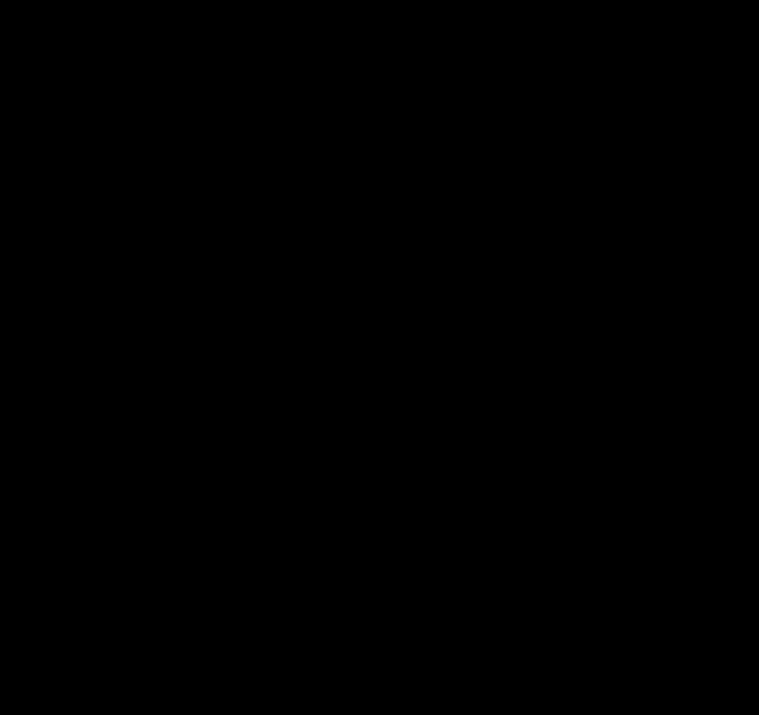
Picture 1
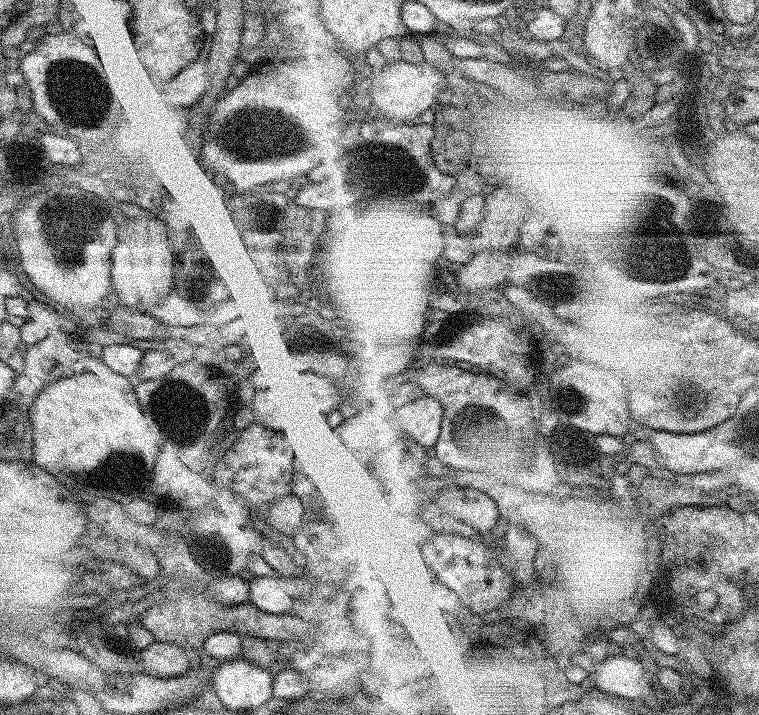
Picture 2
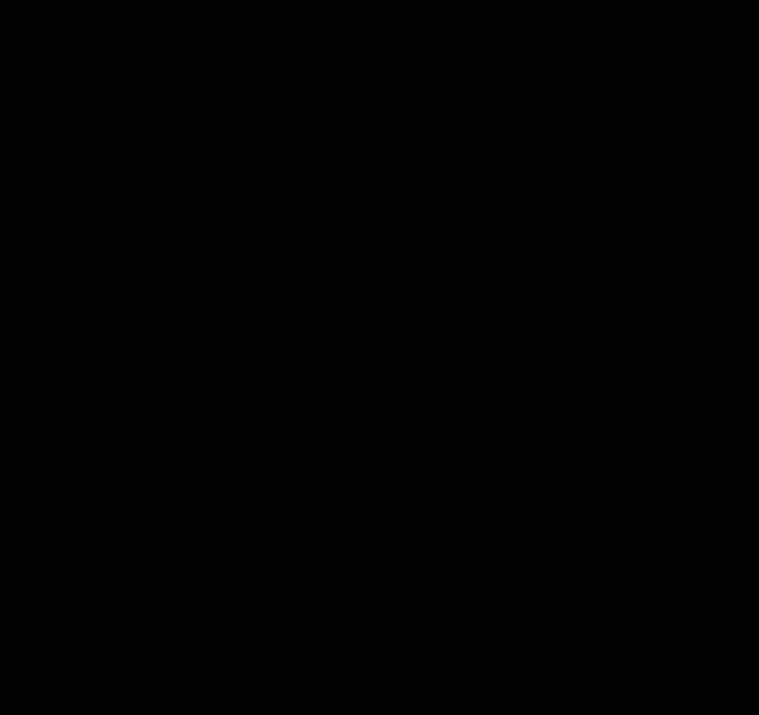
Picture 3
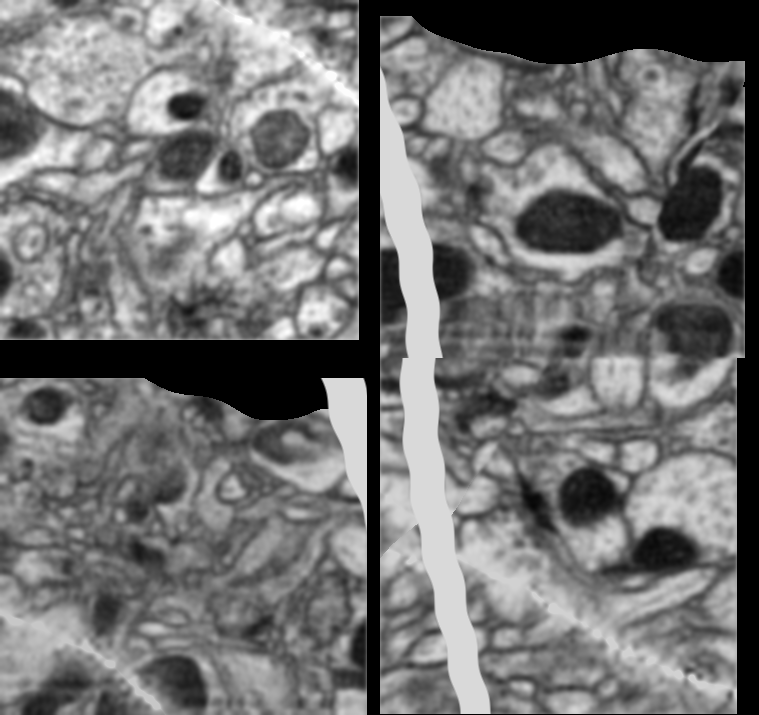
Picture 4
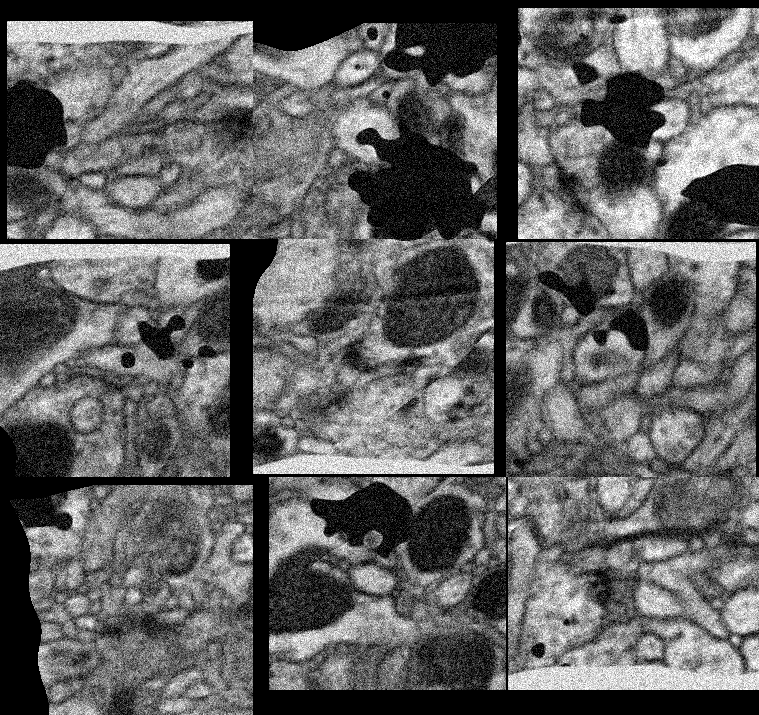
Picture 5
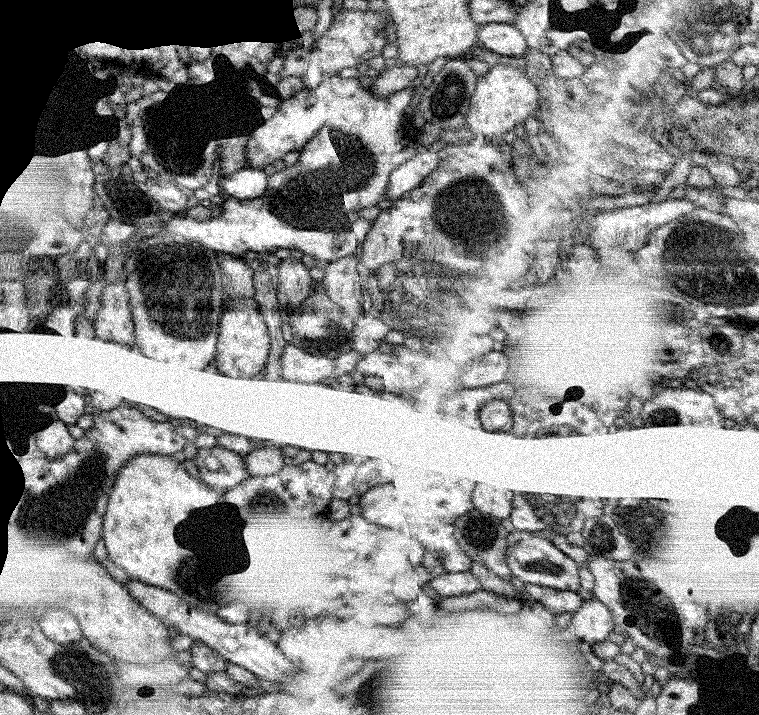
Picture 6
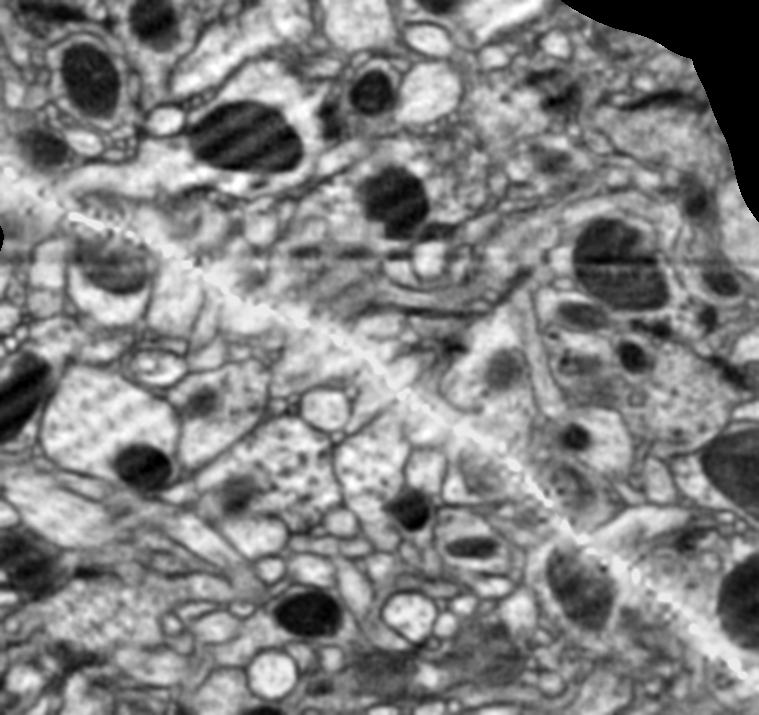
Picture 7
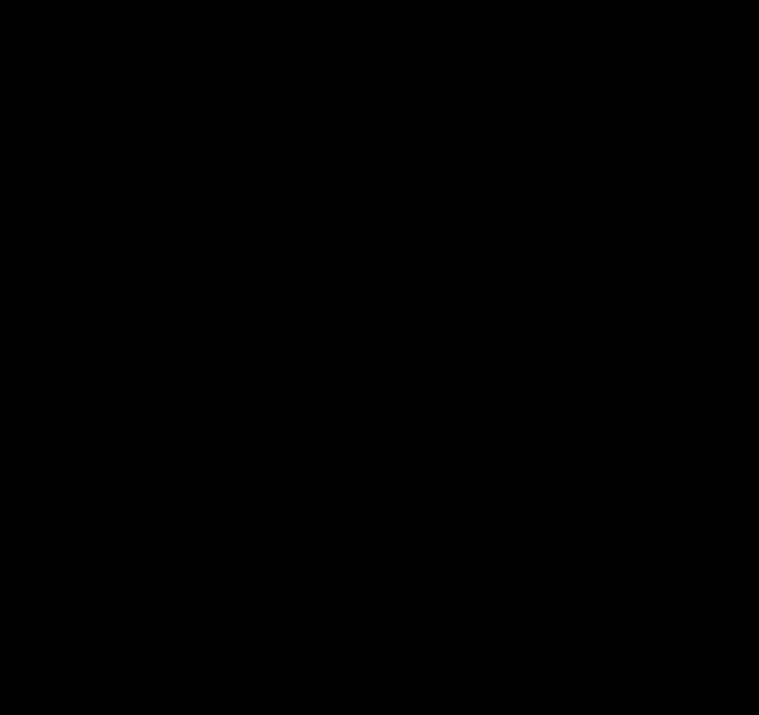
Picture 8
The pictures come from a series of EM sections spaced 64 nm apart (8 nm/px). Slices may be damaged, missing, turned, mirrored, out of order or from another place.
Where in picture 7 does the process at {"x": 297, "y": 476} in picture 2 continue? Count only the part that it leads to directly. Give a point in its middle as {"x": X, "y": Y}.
{"x": 369, "y": 464}

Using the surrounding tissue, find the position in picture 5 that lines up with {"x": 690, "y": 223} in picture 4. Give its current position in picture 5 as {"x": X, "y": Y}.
{"x": 442, "y": 553}

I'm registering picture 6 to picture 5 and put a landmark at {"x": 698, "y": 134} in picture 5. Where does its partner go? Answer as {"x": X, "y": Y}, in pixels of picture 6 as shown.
{"x": 188, "y": 481}

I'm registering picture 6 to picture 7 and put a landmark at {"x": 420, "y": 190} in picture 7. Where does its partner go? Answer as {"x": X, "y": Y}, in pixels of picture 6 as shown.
{"x": 499, "y": 204}

